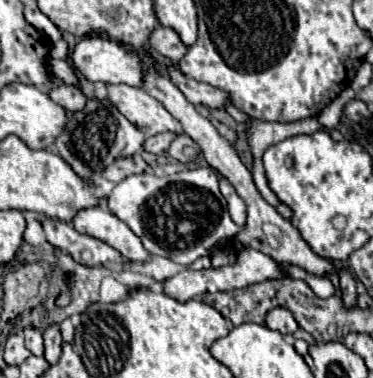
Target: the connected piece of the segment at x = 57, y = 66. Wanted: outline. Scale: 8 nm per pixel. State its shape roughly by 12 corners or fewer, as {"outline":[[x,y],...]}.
{"outline":[[48,60],[52,74],[72,86],[80,84],[66,60]]}

